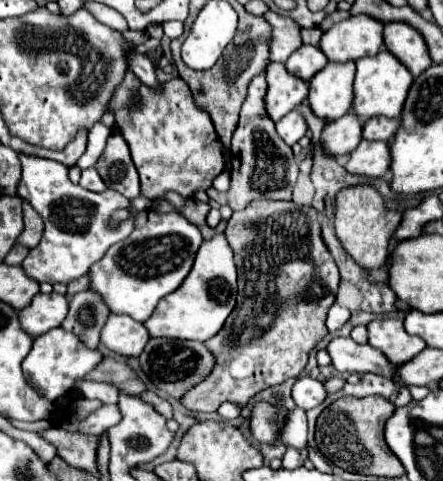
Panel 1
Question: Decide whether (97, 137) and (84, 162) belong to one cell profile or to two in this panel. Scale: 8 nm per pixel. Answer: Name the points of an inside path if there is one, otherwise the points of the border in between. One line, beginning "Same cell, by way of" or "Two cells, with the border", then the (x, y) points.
Same cell, by way of (94, 150)

